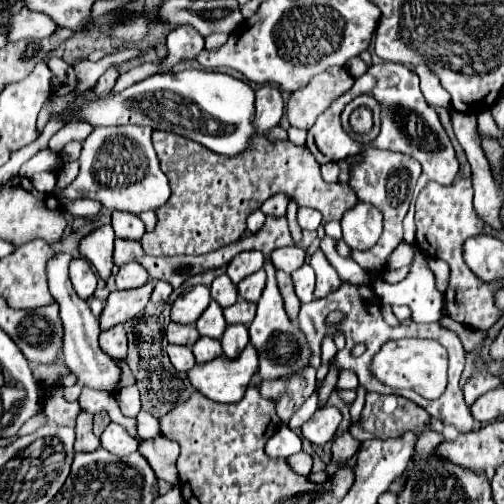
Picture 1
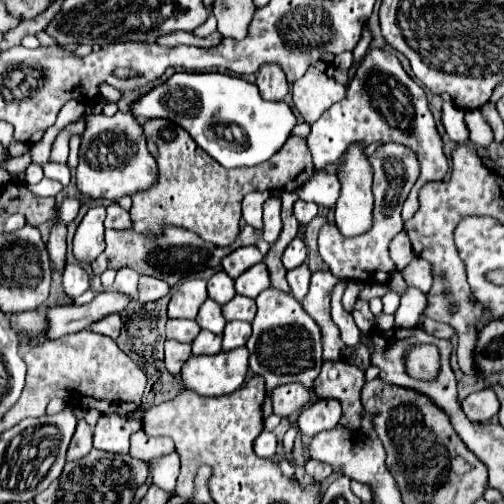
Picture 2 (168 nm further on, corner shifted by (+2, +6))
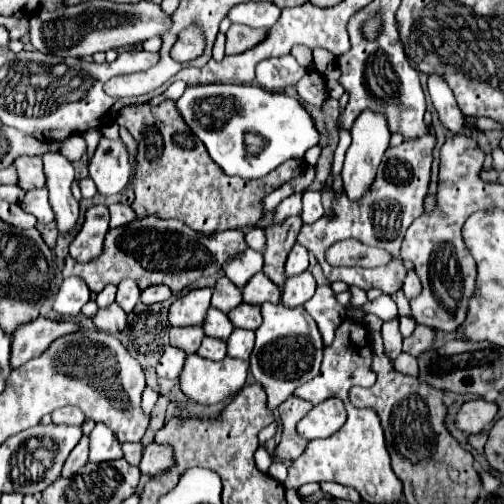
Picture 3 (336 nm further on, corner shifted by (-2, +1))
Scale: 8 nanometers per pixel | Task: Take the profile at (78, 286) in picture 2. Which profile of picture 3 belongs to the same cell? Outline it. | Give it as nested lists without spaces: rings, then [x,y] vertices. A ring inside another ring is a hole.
[[[69,277],[57,289],[53,309],[61,315],[75,317],[81,311],[81,307],[89,301],[89,295],[91,291],[85,285],[85,281],[81,281],[81,277]]]

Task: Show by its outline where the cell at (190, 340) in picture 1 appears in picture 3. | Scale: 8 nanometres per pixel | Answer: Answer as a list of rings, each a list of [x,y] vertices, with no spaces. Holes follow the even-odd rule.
[[[171,327],[169,339],[173,347],[183,349],[185,353],[195,353],[203,339],[203,327]]]

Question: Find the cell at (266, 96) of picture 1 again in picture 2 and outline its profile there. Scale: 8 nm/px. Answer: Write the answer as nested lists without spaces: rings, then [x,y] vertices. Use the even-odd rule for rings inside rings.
[[[263,64],[257,70],[257,86],[265,100],[283,100],[289,90],[289,82],[279,64]]]

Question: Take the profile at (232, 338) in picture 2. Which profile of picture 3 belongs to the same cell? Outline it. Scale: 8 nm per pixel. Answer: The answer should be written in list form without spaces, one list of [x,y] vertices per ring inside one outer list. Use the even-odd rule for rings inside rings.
[[[235,329],[231,337],[227,339],[227,356],[237,357],[237,359],[249,359],[251,349],[253,349],[255,333],[245,331],[245,329]]]

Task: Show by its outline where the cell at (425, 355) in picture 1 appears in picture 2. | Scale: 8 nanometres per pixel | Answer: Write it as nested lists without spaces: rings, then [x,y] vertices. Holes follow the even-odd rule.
[[[413,346],[407,352],[407,372],[415,378],[433,380],[439,372],[439,352],[435,346]]]

